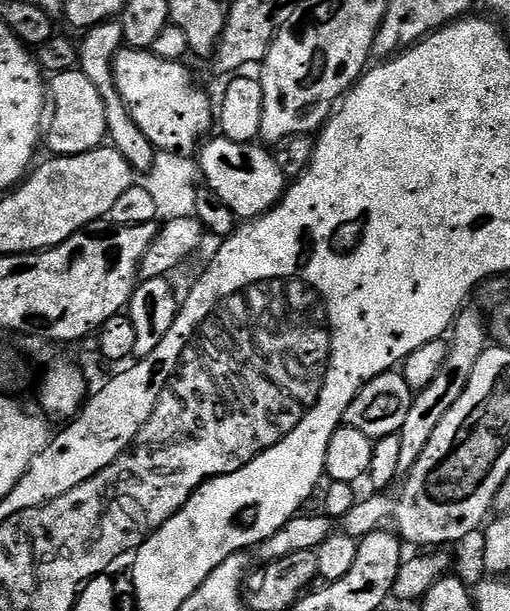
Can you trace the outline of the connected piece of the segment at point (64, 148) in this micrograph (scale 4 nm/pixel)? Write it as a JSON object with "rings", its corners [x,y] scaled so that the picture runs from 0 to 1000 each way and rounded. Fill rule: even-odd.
{"rings":[[[153,111],[100,123],[98,198],[90,206],[90,239],[94,232],[100,250],[129,259],[167,252],[194,245],[210,226],[208,170],[200,164],[200,151],[192,151],[192,137]]]}

